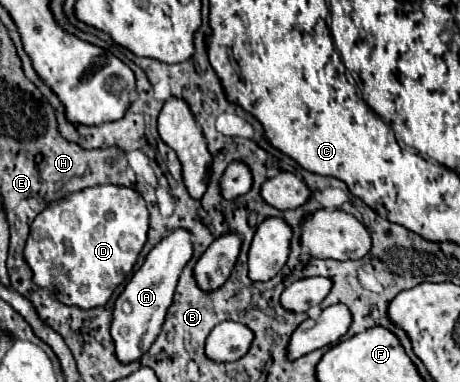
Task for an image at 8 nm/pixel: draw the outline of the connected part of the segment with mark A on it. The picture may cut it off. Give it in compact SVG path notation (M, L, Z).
M176 228L150 250L144 264L126 284L124 292L118 296L114 304L114 320L110 328L116 344L116 356L120 362L138 360L152 346L164 322L166 310L172 302L178 276L190 258L192 258L192 234L186 228Z

